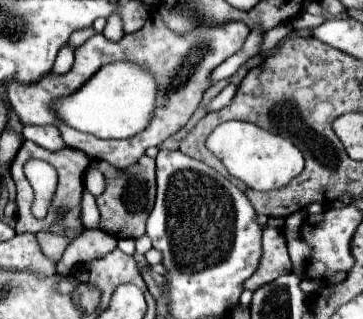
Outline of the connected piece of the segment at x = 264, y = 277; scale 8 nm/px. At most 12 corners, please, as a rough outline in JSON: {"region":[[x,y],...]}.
{"region":[[263,230],[263,258],[243,282],[255,292],[261,284],[291,272],[285,234]]}

